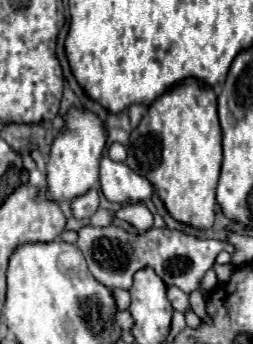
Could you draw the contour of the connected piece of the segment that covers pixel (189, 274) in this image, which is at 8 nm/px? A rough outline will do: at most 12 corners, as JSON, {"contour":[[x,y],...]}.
{"contour":[[82,227],[90,273],[130,289],[150,267],[166,287],[200,289],[224,241],[172,229]]}

